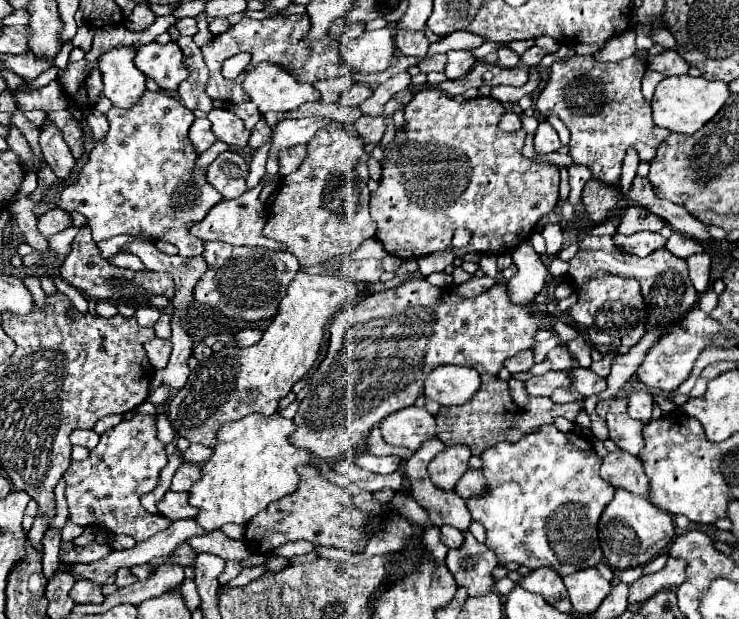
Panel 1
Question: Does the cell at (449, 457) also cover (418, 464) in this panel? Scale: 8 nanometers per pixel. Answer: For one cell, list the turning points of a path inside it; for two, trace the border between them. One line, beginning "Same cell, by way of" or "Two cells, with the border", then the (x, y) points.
Two cells, with the border (446, 446), (430, 462), (428, 472), (436, 486), (444, 490), (454, 489)

